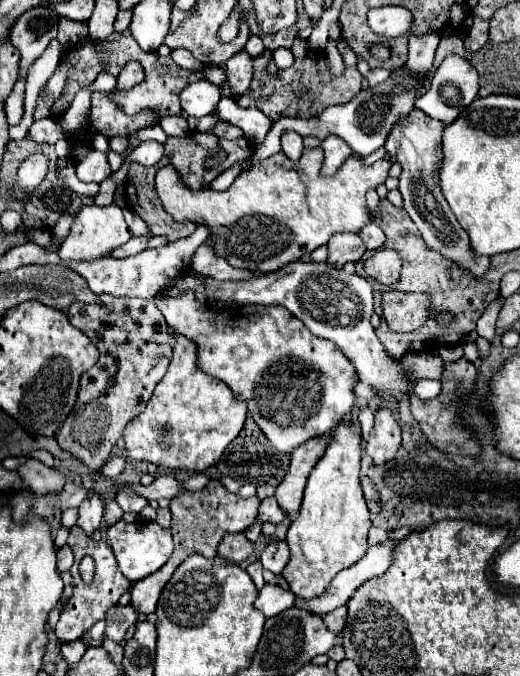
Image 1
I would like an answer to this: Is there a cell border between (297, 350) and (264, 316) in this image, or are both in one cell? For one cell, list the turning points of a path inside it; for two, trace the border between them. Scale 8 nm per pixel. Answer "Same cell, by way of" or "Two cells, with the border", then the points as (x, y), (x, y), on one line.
Same cell, by way of (280, 340)

